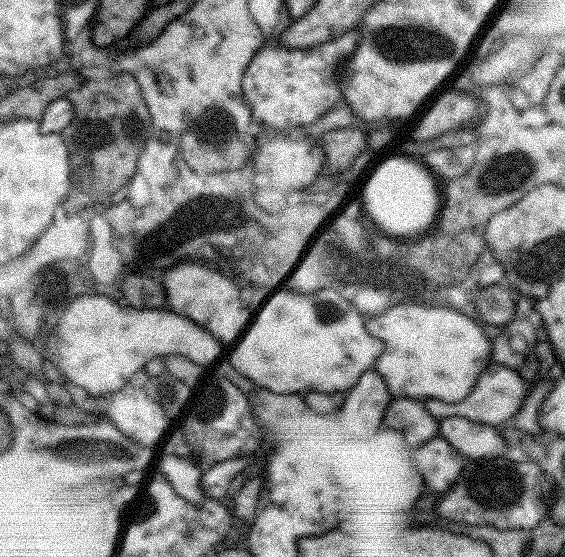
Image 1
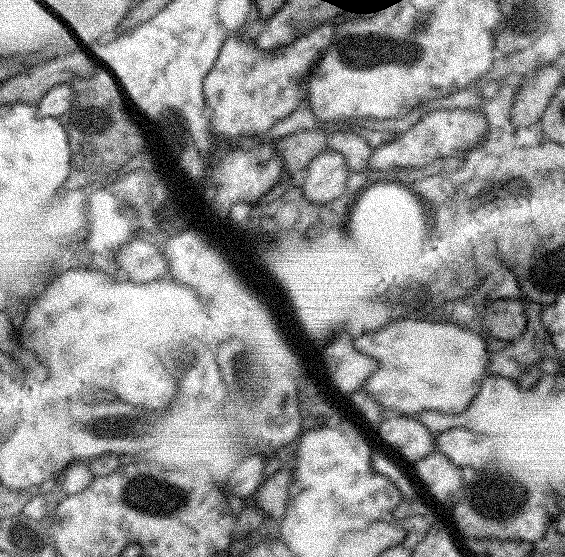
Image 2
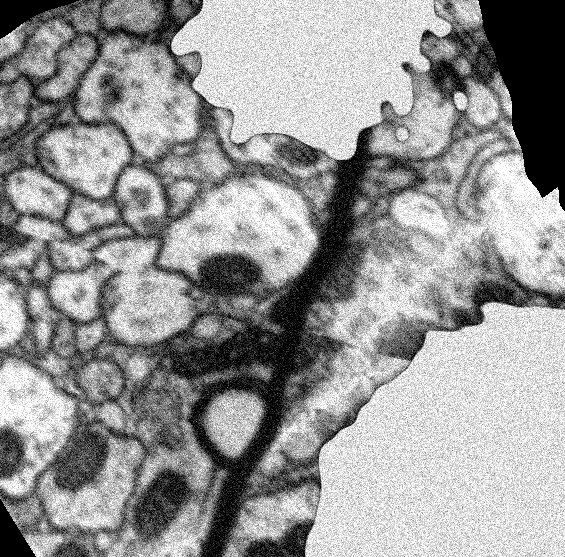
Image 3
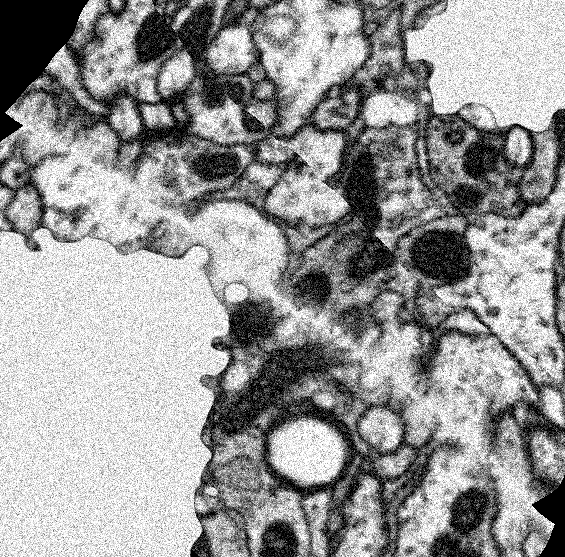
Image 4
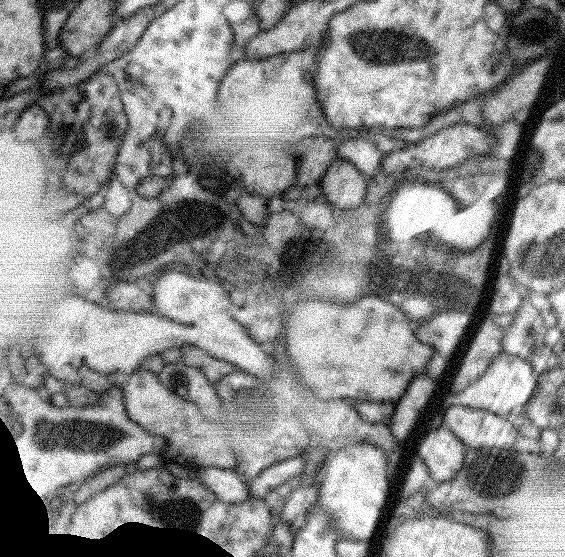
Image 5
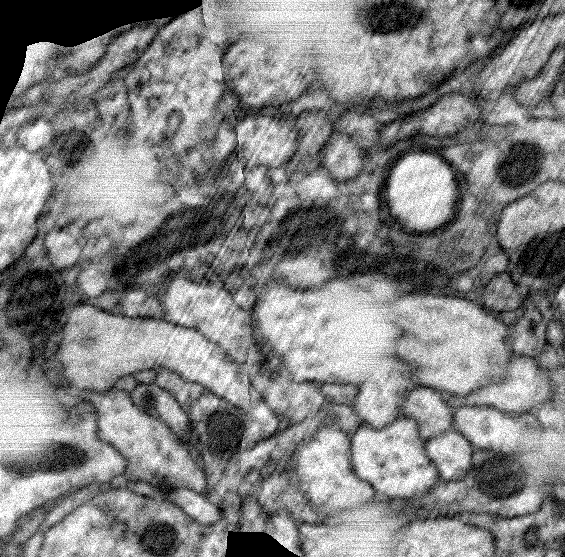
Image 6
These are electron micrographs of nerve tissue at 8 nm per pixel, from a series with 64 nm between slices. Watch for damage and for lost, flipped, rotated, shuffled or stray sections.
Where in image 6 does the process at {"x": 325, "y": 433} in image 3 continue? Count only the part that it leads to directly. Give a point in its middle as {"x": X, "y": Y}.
{"x": 313, "y": 130}

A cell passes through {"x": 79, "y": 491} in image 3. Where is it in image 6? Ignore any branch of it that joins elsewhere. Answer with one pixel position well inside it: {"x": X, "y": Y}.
{"x": 548, "y": 235}

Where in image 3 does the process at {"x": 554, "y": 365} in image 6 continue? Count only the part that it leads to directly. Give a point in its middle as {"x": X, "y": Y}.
{"x": 63, "y": 342}

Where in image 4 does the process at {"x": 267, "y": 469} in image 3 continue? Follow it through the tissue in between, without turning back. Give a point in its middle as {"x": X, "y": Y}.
{"x": 361, "y": 539}

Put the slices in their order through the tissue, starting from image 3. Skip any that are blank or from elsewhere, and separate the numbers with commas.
3, 4, 2, 1, 5, 6

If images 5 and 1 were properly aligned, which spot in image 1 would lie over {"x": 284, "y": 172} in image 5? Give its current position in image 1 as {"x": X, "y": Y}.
{"x": 304, "y": 169}

